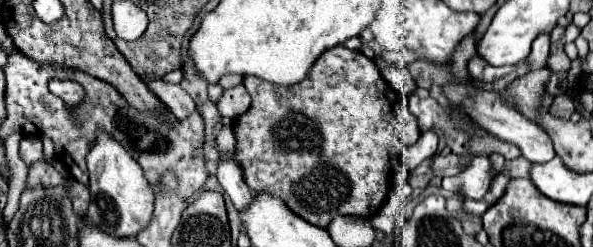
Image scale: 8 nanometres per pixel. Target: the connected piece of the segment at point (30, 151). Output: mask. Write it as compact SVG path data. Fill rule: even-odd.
M25 135L25 137L21 139L19 155L21 155L21 159L23 159L27 165L31 165L31 163L35 163L35 161L41 161L41 157L43 157L41 139L39 139L39 137L33 137L33 135L29 135L29 137Z

